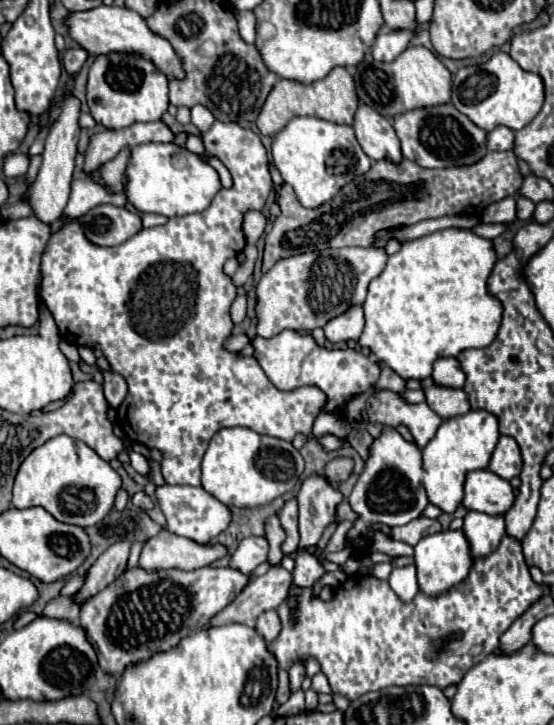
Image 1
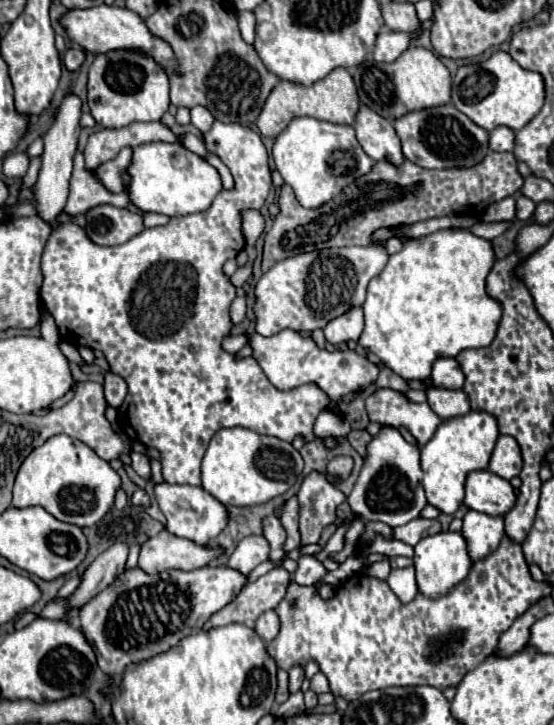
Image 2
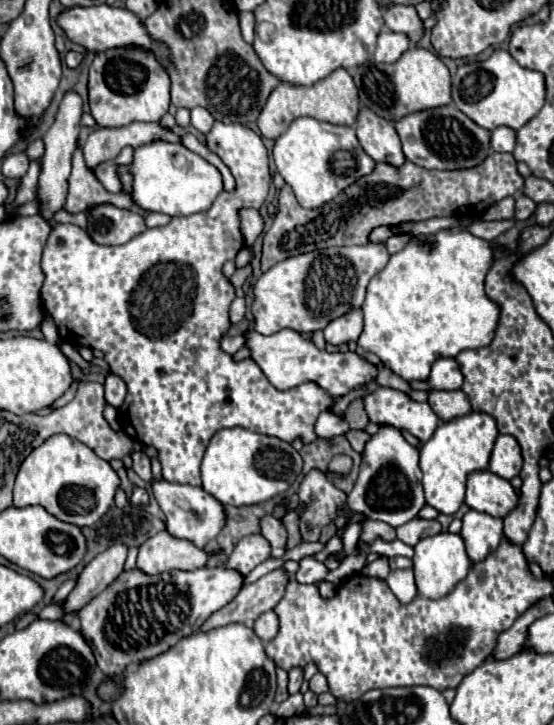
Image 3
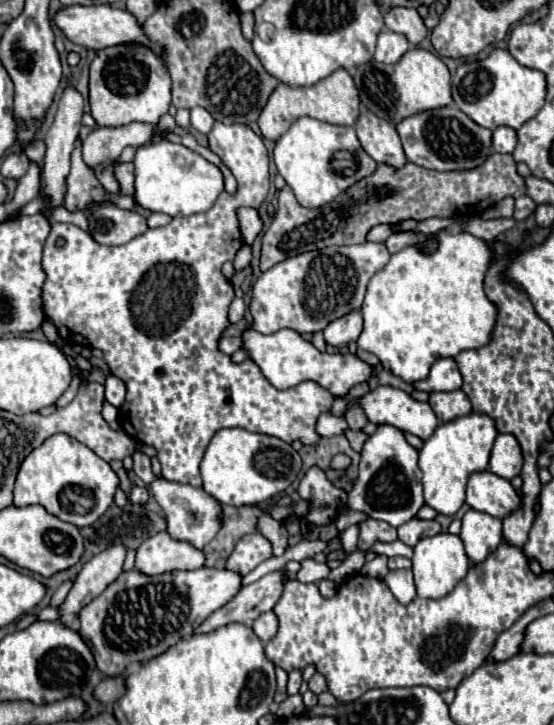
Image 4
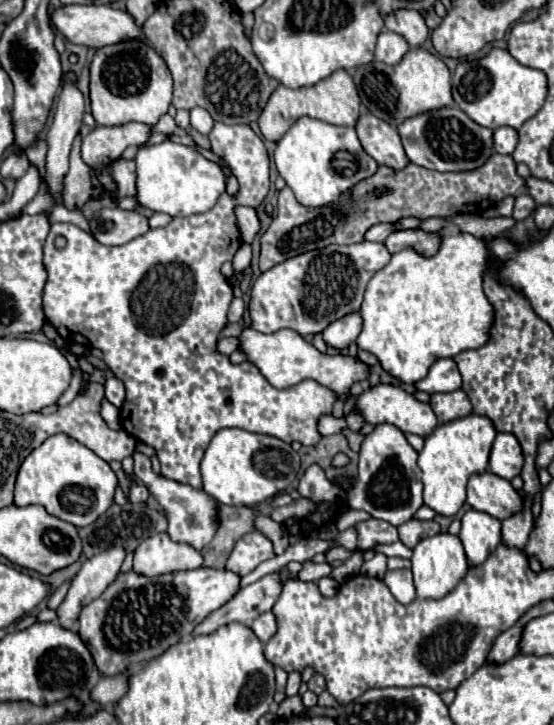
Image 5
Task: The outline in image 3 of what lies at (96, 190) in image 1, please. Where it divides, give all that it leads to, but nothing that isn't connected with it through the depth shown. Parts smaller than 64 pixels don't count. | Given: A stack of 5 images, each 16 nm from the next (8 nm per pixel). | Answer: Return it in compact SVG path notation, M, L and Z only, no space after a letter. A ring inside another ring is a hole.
M80 144L72 154L72 172L68 178L68 196L64 208L68 212L86 212L94 204L112 202L118 208L132 208L134 202L128 194L112 194L96 180L94 172L84 164Z

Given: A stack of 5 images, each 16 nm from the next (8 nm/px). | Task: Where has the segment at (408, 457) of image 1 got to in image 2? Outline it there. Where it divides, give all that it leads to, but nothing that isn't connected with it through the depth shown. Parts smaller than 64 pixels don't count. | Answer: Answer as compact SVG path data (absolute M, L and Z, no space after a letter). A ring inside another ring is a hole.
M392 426L380 428L380 432L366 446L366 456L364 456L360 476L354 484L352 494L348 496L348 504L352 512L360 514L362 518L358 522L352 522L348 528L348 534L344 534L344 550L338 554L332 554L330 558L336 562L344 562L348 556L352 556L356 552L356 540L364 532L364 524L370 520L386 522L388 526L396 528L418 518L420 510L428 504L424 496L424 488L422 488L422 476L424 472L420 468L418 446L408 444L402 438L402 434Z

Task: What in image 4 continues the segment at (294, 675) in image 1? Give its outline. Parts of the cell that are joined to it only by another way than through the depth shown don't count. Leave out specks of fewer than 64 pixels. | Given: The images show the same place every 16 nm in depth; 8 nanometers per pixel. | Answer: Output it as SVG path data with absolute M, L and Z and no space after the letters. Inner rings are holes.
M292 670L292 672L288 674L288 688L286 688L288 696L292 696L292 694L298 694L298 688L300 688L300 684L302 684L302 672L300 672L300 670Z

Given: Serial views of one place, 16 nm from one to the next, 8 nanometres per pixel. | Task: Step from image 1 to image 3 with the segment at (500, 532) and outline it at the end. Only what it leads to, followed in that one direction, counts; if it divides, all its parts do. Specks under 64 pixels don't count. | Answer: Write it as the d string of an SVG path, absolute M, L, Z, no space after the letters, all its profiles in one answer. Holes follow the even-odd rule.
M468 510L462 518L460 536L472 562L482 562L502 540L502 520L484 512Z

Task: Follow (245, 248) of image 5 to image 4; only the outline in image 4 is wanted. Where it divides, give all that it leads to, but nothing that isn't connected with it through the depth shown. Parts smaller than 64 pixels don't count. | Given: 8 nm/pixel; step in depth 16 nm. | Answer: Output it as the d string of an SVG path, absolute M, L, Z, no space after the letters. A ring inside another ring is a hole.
M244 243L235 255L234 270L238 272L238 270L242 270L242 268L250 266L251 259L252 259L251 246Z

